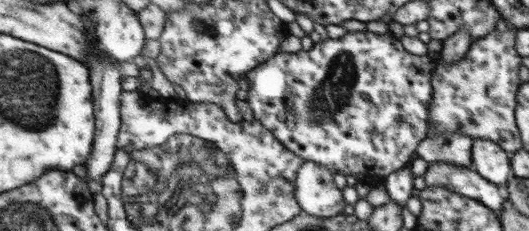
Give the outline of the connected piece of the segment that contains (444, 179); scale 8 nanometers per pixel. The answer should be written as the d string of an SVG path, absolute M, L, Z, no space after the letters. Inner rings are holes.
M430 163L422 175L425 188L430 186L444 186L453 192L478 200L497 215L501 214L501 207L505 200L500 197L498 188L473 169L452 165L451 163Z

